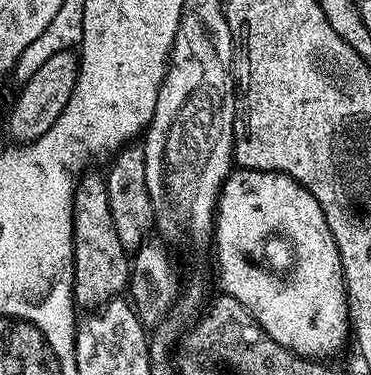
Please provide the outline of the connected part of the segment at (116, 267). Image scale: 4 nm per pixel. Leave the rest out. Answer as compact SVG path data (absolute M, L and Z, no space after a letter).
M105 174L80 175L77 188L73 192L73 300L82 311L96 312L112 300L126 293L131 277L131 258L119 244L115 233L115 220L111 220L111 204L107 204Z

